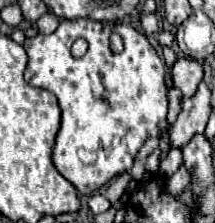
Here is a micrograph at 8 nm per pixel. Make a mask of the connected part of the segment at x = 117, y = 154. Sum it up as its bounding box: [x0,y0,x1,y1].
[24,18,168,196]

